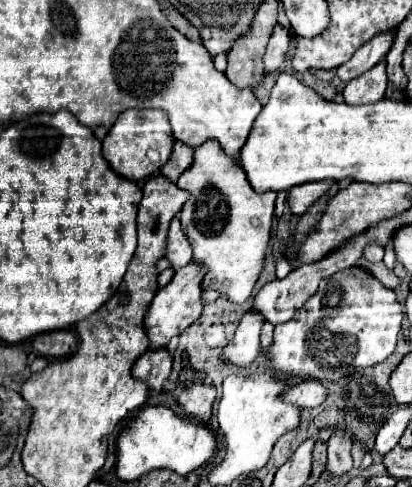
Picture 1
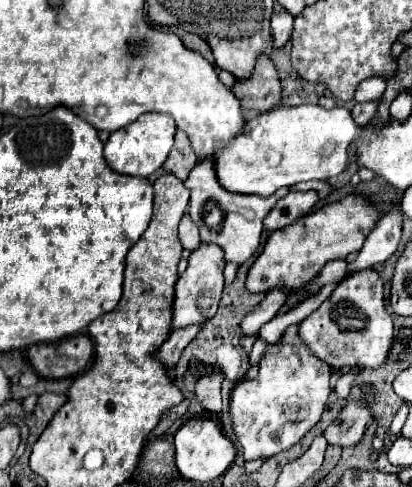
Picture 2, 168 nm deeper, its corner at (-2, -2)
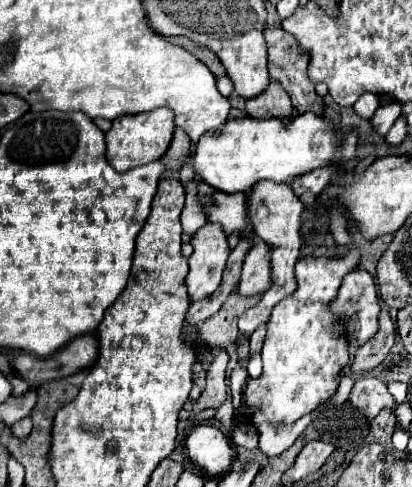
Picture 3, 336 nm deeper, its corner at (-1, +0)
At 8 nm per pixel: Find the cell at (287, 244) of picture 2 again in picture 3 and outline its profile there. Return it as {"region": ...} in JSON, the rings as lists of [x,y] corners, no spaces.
{"region":[[[260,240],[256,242],[244,258],[242,278],[238,284],[238,294],[256,296],[270,286],[270,250]]]}

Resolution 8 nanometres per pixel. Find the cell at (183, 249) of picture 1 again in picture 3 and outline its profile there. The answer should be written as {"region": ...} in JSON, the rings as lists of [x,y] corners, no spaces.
{"region":[[[192,180],[184,184],[184,188],[186,188],[186,204],[182,210],[182,228],[186,234],[194,234],[208,222],[208,218],[198,202],[198,184]]]}

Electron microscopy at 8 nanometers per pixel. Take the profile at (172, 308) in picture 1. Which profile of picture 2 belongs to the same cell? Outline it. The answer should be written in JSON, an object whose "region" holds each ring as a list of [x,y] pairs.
{"region":[[[201,244],[201,248],[189,256],[189,266],[175,284],[171,330],[185,328],[189,324],[201,324],[215,316],[223,290],[223,268],[223,250],[217,244]]]}

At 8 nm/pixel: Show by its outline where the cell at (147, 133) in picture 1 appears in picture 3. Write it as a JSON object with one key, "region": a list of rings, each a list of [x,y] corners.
{"region":[[[156,108],[140,114],[124,114],[112,122],[112,128],[106,132],[106,158],[116,172],[126,172],[130,168],[150,164],[160,160],[174,134],[174,112],[170,108]]]}

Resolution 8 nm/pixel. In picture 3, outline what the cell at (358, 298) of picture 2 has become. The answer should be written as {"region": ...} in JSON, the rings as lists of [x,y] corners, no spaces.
{"region":[[[368,270],[350,272],[334,300],[332,310],[346,316],[346,338],[366,344],[378,332],[380,300],[374,278]]]}

